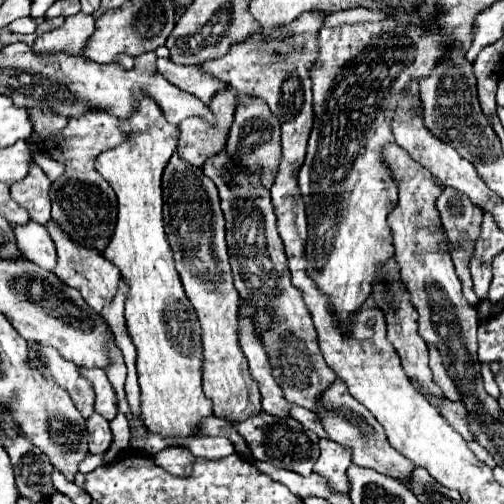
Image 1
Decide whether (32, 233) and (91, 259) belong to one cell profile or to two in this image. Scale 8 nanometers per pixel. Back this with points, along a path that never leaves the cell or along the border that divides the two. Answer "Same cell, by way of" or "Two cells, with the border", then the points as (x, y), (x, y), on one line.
Two cells, with the border (45, 225), (56, 248), (57, 261), (53, 271)

